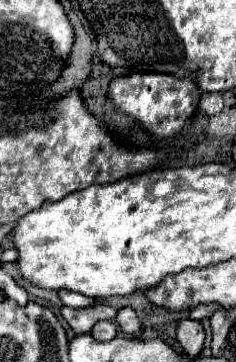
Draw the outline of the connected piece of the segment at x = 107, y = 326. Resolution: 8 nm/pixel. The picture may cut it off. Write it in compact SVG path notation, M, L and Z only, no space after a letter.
M98 321L98 323L90 329L90 333L96 335L98 341L108 341L108 339L114 339L114 337L116 337L118 329L116 329L116 325L114 325L112 321Z

